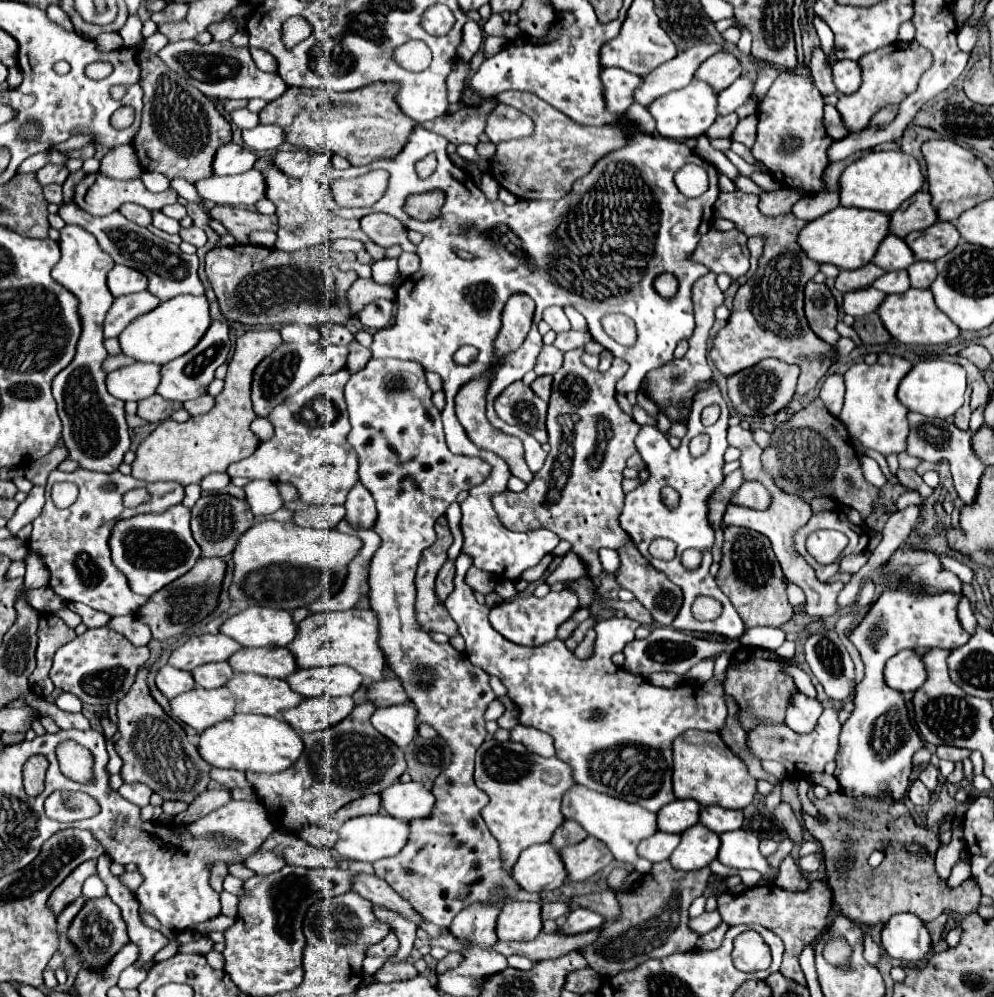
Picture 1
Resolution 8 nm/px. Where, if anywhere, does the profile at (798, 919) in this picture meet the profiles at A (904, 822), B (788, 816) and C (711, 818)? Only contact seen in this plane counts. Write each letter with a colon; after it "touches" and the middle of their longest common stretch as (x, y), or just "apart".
A: touches (829, 890)
B: apart
C: apart

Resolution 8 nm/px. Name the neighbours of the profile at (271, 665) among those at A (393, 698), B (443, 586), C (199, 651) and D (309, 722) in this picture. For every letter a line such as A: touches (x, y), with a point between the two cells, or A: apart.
A: apart
B: apart
C: touches (234, 653)
D: apart

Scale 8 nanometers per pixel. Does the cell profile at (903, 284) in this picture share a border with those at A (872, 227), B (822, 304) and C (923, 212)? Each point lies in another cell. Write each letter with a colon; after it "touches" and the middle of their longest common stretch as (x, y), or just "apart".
A: apart
B: apart
C: apart

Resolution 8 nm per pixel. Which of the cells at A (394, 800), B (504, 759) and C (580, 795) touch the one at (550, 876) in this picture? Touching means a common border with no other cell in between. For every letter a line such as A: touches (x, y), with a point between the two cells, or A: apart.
A: apart
B: touches (525, 849)
C: apart

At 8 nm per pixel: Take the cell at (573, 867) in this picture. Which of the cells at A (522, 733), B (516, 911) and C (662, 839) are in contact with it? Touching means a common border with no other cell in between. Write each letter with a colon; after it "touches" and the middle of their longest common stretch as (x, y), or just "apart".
A: apart
B: apart
C: apart

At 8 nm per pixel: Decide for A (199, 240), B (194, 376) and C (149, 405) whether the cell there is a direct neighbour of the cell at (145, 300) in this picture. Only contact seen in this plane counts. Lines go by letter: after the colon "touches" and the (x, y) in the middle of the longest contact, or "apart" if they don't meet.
A: apart
B: apart
C: apart

